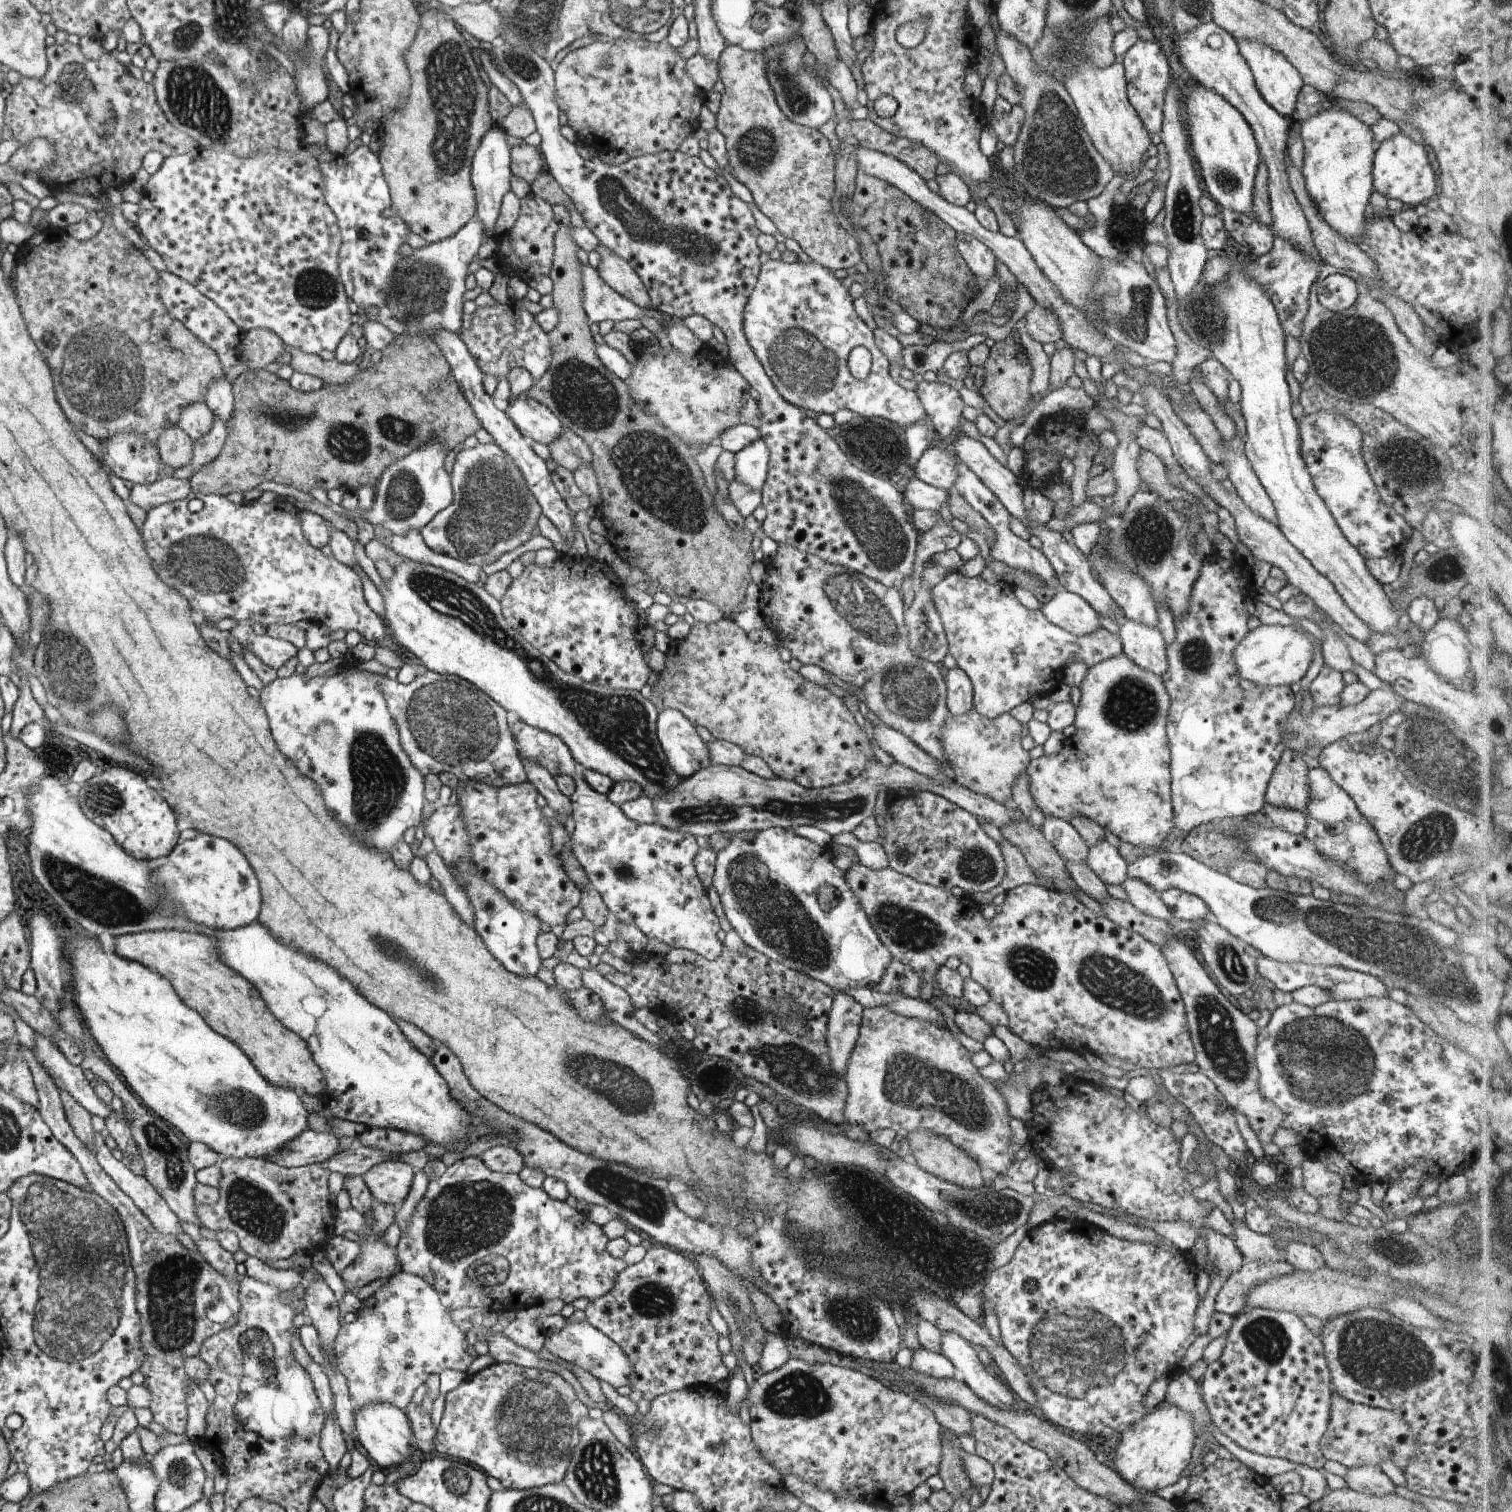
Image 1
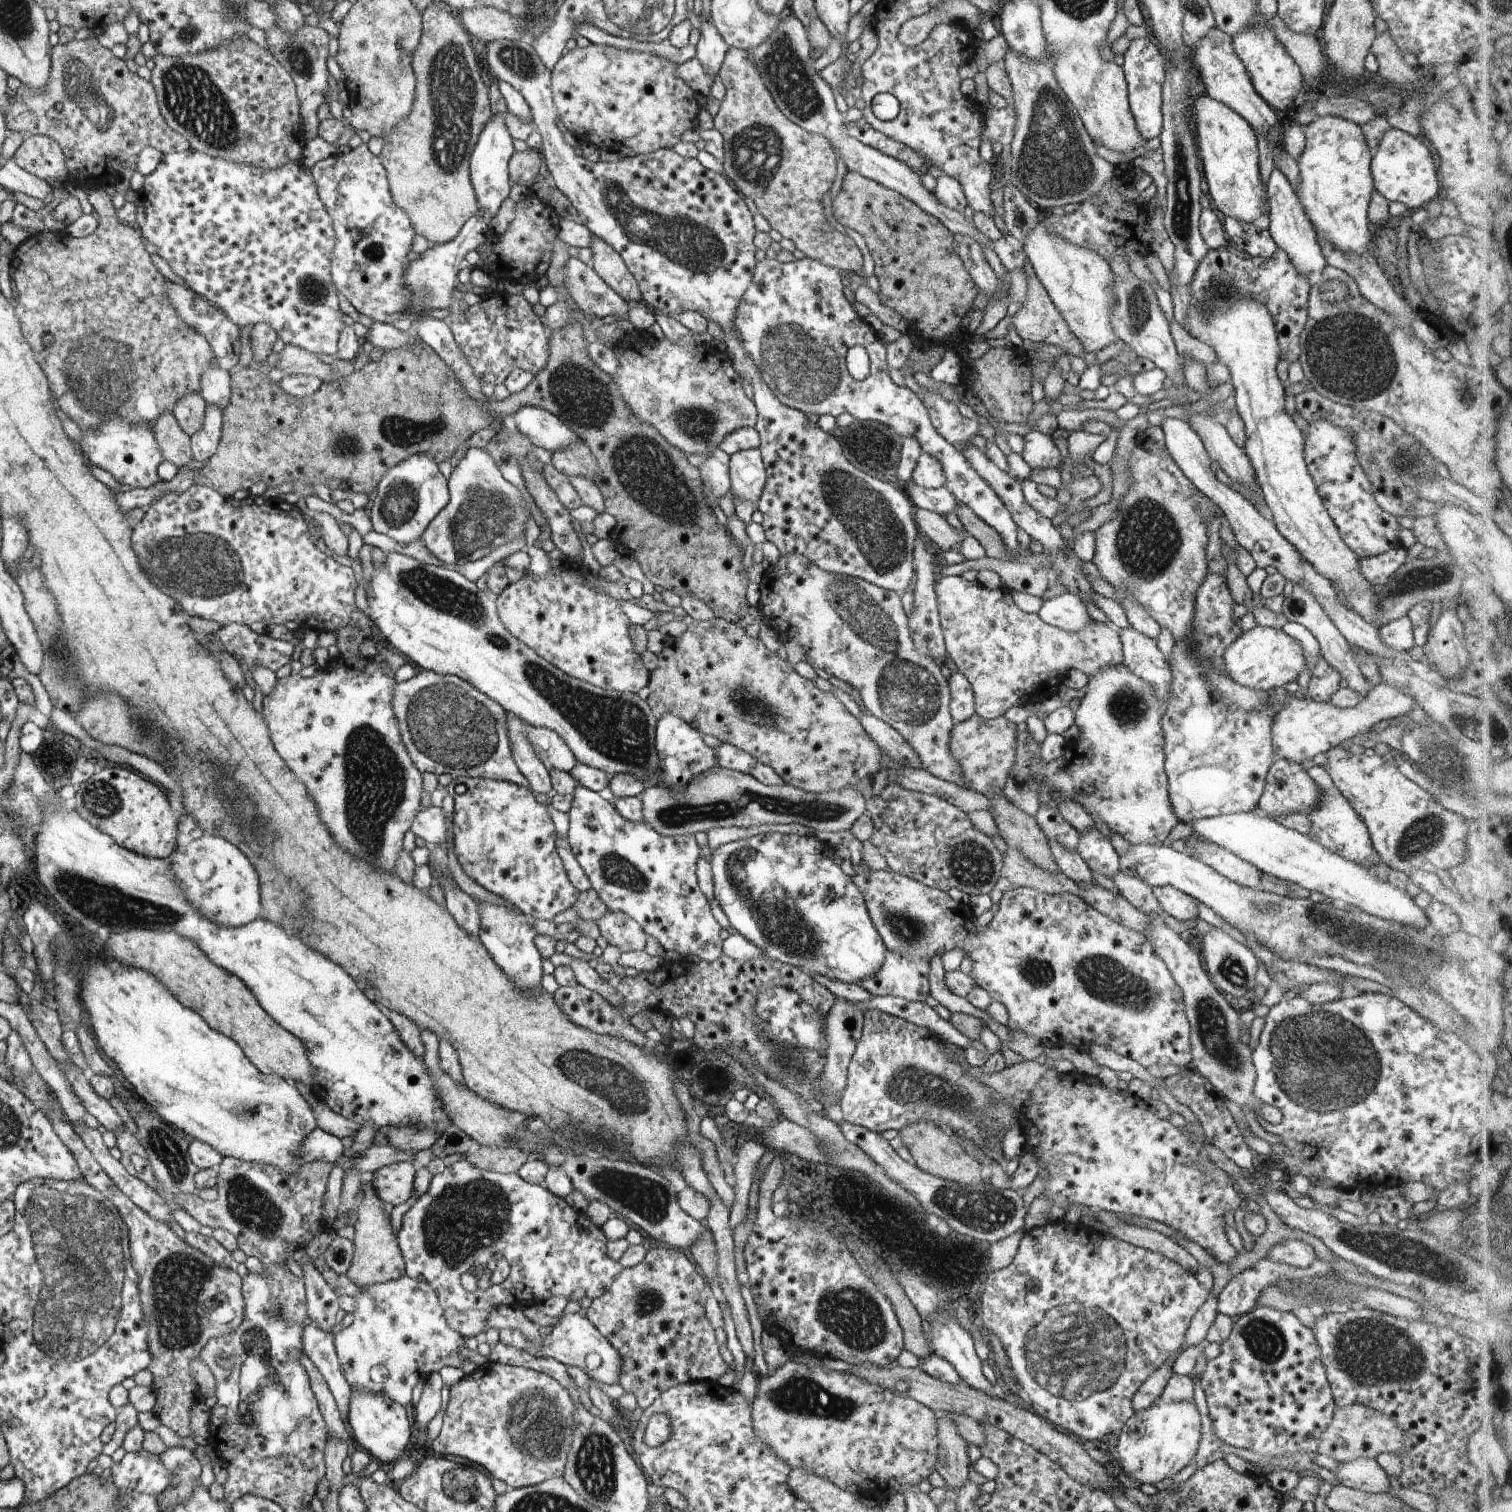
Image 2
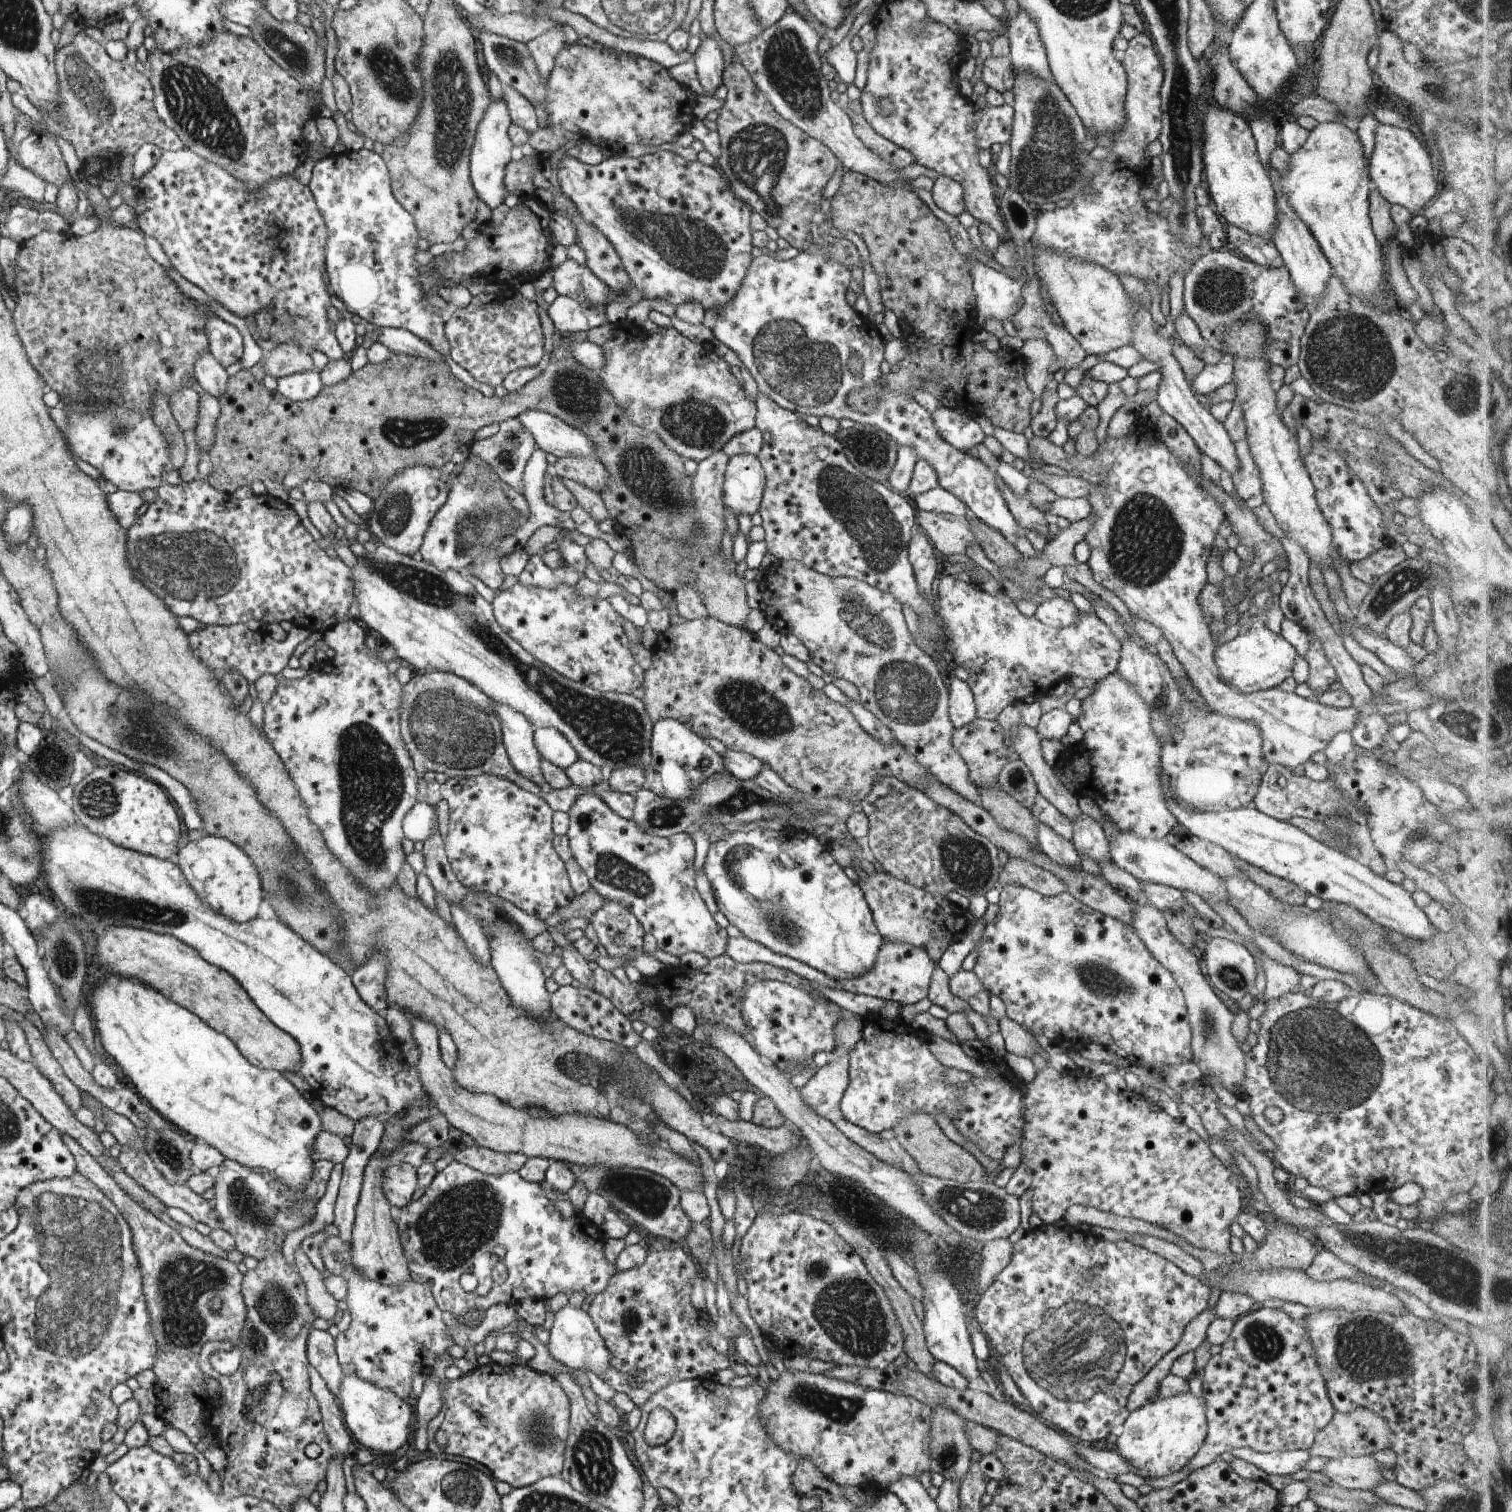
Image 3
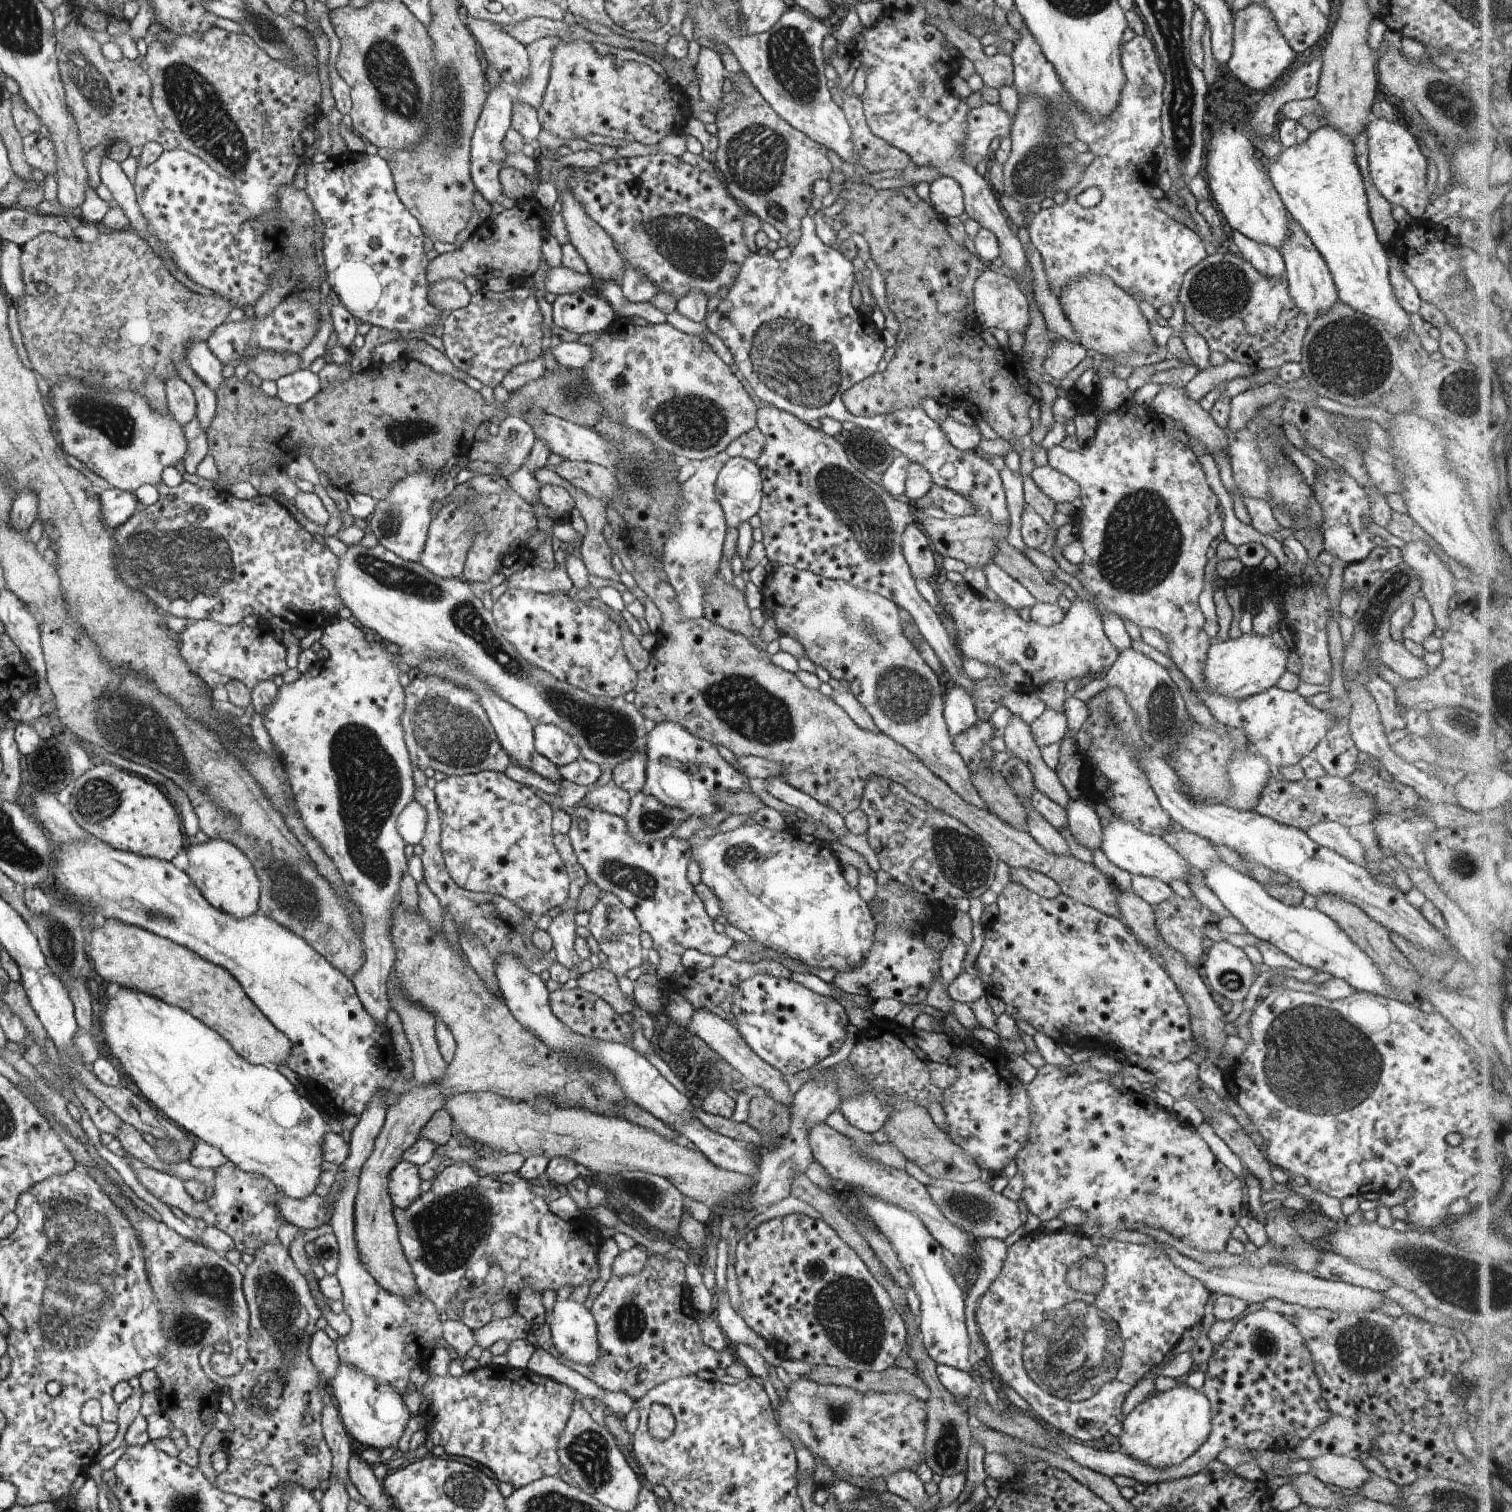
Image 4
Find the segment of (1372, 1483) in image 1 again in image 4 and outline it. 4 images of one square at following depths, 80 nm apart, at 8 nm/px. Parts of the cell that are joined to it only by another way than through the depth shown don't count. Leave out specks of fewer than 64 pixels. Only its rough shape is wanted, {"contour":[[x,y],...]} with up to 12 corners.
{"contour":[[1324,1454],[1310,1458],[1309,1475],[1354,1492],[1371,1472],[1363,1457]]}

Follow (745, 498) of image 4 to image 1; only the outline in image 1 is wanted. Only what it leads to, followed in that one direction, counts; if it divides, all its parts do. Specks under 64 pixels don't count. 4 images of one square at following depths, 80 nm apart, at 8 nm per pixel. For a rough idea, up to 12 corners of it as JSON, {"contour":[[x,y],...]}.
{"contour":[[758,438],[734,454],[734,479],[761,490],[768,448]]}

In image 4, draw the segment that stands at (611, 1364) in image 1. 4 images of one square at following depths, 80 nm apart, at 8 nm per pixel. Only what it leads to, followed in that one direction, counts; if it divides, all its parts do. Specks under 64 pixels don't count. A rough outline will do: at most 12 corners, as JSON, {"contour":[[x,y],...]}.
{"contour":[[556,1300],[550,1343],[581,1365],[596,1364],[596,1316],[584,1304]]}

